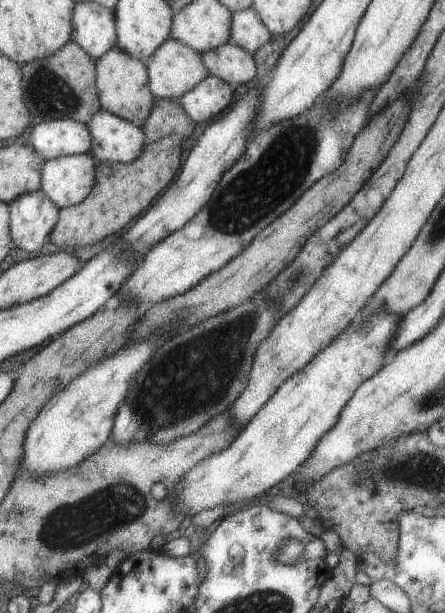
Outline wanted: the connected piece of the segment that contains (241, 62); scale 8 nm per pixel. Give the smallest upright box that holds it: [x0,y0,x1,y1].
[200,42,256,87]

